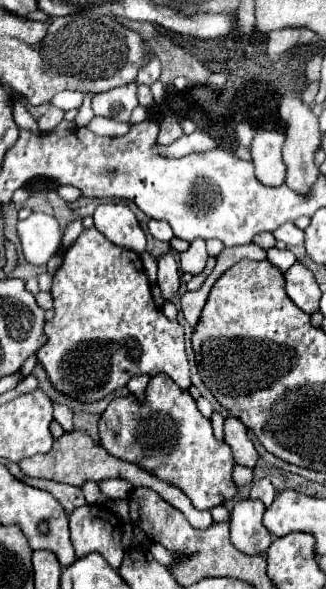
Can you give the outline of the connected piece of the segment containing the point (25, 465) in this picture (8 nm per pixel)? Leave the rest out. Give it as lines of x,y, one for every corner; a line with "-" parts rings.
79,429
63,433
59,439
55,439
53,449
49,453
39,453
39,455
27,457
27,459
19,461
19,465
21,465
23,473
27,473
31,477
45,477
45,479
53,479
53,481
59,481
59,483
69,483
69,485
75,485
75,487
83,485
83,481
87,481
87,479
91,479
91,481
101,481
101,479
109,479
109,477
125,479
133,487
149,487
149,489
157,491
167,503
177,507
193,527
207,529
213,523
211,513
195,509
193,503
189,501
189,497
185,497
185,493
181,489
177,489
175,485
169,485
167,481
161,481
159,477
153,477
151,473
145,473
145,469
141,469
135,463
115,459
113,455
105,453
105,449
99,443
95,443
91,439
91,435
87,435
85,431
79,431

